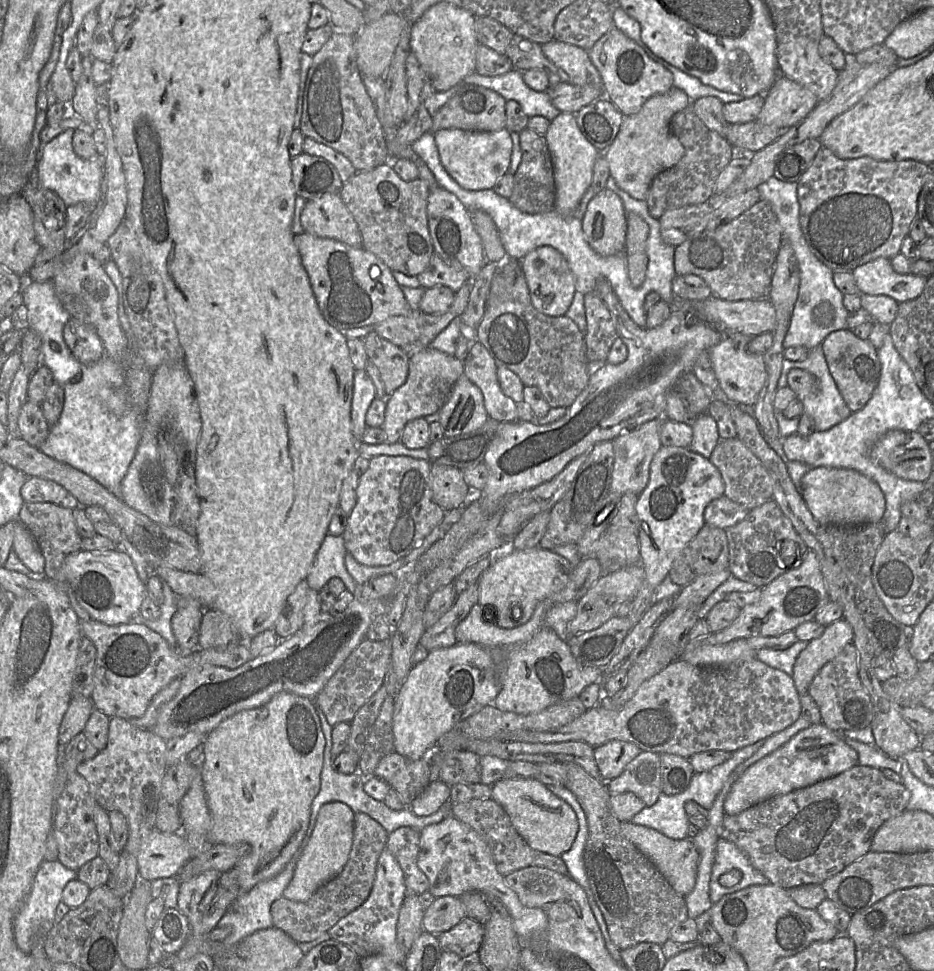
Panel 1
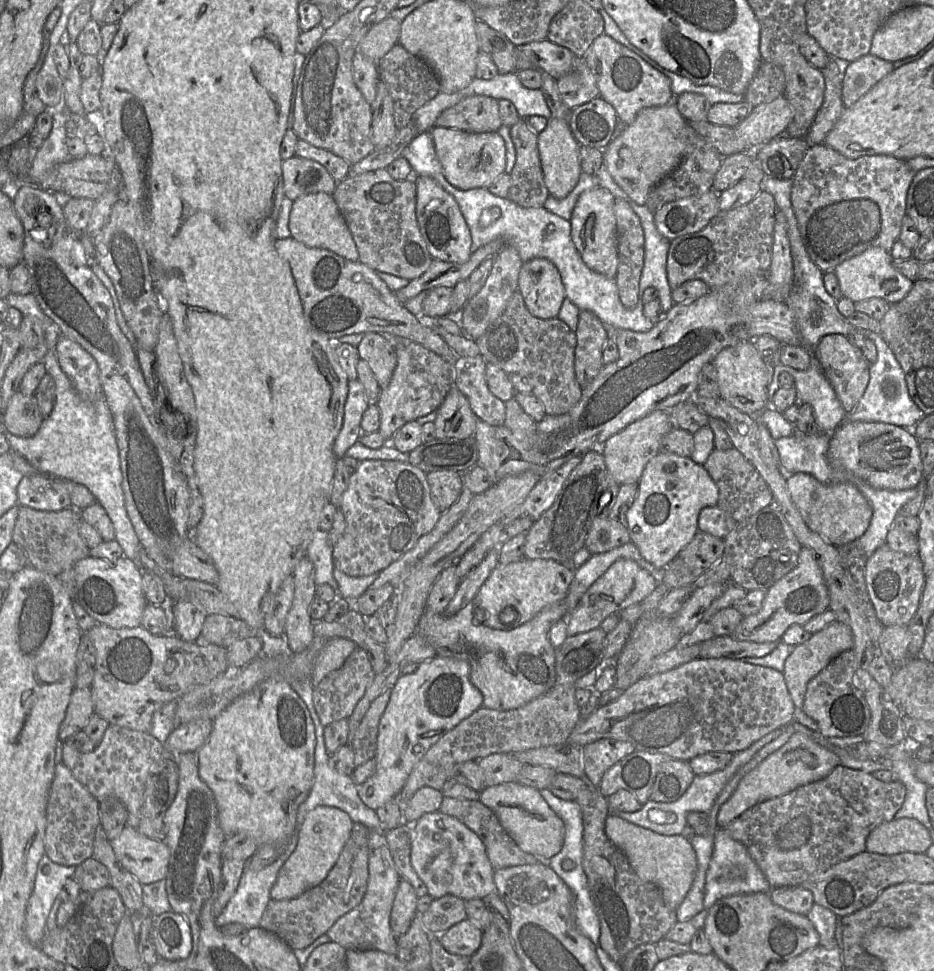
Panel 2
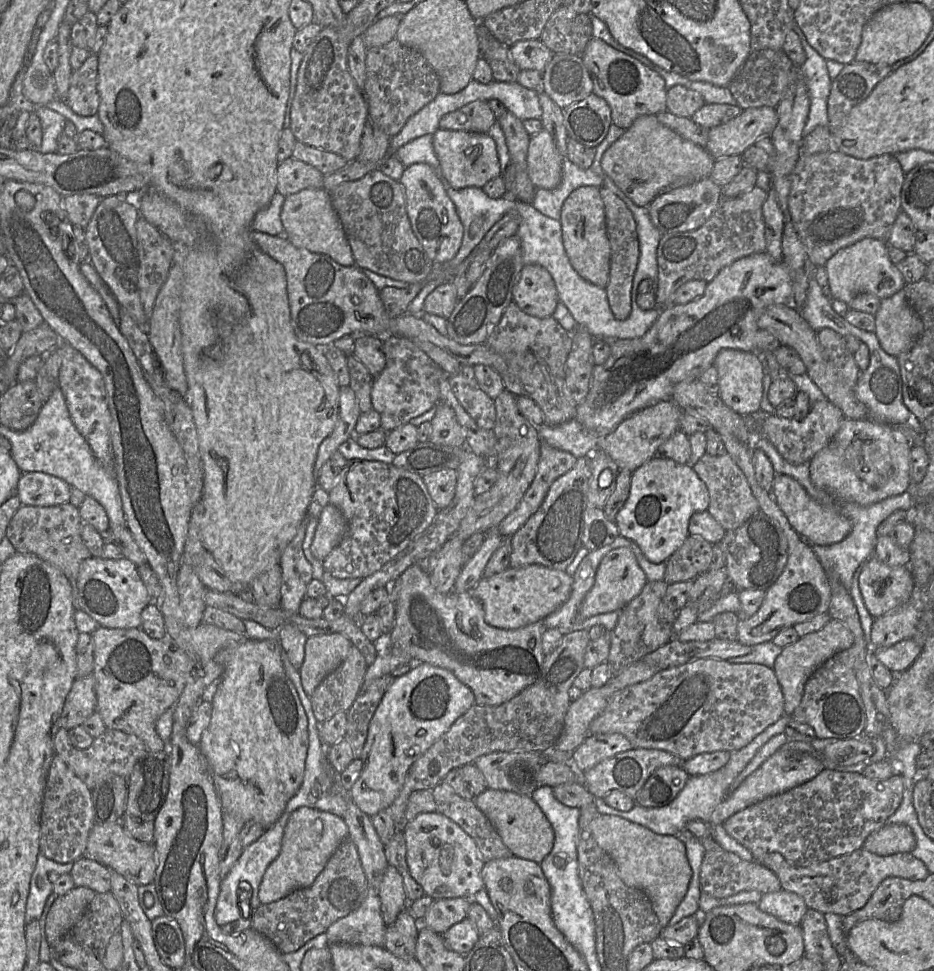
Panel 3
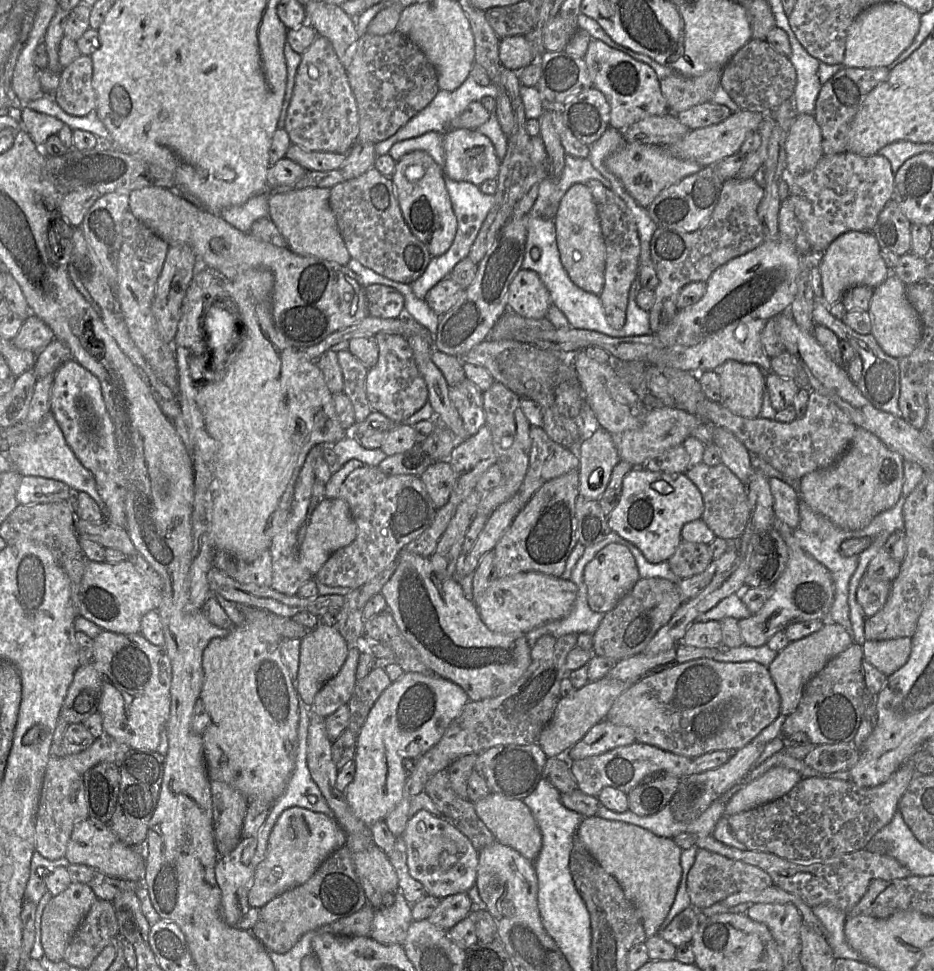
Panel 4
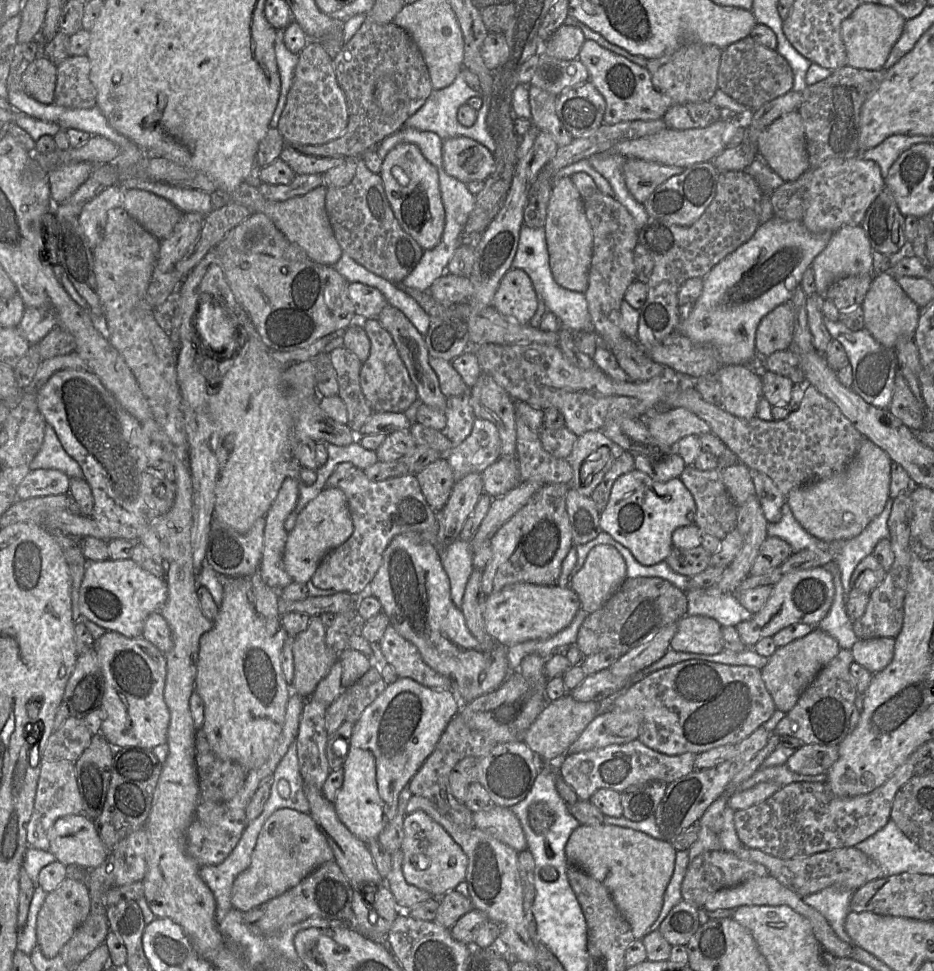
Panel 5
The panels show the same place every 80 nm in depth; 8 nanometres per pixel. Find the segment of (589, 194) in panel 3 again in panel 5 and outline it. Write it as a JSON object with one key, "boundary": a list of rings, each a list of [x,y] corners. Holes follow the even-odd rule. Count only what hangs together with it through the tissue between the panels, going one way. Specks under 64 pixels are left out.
{"boundary":[[[562,177],[553,185],[544,230],[554,280],[563,288],[584,293],[588,287],[592,261],[593,232],[583,199],[570,177]]]}

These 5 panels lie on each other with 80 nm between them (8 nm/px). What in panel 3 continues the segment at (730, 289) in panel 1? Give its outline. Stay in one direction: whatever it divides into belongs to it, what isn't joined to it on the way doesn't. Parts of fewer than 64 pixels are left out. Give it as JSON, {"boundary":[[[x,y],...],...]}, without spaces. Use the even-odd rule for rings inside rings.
{"boundary":[[[755,186],[738,197],[723,198],[710,219],[697,230],[662,233],[657,248],[658,282],[654,293],[656,308],[662,311],[672,306],[674,293],[684,283],[690,280],[704,280],[709,283],[723,268],[733,262],[752,254],[766,252],[765,223],[762,208],[767,195],[767,191]]]}

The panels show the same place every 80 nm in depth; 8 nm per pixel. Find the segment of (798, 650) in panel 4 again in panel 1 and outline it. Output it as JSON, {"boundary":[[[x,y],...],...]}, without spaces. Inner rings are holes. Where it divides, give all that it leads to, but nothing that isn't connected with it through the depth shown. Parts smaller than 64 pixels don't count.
{"boundary":[[[844,619],[838,620],[835,623],[827,625],[823,634],[810,641],[806,648],[797,657],[793,673],[791,675],[795,687],[799,695],[808,692],[809,685],[819,670],[829,661],[834,659],[842,649],[853,642],[853,629],[851,625]]]}

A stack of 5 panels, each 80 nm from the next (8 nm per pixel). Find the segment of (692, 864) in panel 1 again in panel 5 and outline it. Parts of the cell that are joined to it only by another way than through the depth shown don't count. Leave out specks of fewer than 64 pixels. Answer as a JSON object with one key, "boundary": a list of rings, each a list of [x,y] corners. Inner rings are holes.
{"boundary":[[[580,824],[573,830],[565,846],[568,866],[582,869],[609,890],[616,906],[629,922],[635,939],[643,939],[647,935],[647,929],[659,917],[664,894],[674,872],[676,853],[677,850],[670,841],[656,839],[630,828],[607,824]]]}

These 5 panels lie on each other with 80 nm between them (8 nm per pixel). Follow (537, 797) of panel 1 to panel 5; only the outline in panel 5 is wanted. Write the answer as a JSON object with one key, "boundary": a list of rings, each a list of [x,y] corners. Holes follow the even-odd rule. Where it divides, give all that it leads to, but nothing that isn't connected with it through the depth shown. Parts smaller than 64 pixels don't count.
{"boundary":[[[494,806],[473,813],[475,827],[492,835],[518,853],[527,850],[527,841],[517,816],[508,807]]]}

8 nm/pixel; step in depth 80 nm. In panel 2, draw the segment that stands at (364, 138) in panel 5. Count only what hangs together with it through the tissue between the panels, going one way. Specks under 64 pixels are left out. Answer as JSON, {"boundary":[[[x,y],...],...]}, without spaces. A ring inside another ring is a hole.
{"boundary":[[[399,43],[395,44],[376,63],[379,82],[384,82],[393,99],[393,118],[398,130],[411,122],[412,115],[425,103],[440,93],[440,83],[437,75],[419,57],[411,54]]]}

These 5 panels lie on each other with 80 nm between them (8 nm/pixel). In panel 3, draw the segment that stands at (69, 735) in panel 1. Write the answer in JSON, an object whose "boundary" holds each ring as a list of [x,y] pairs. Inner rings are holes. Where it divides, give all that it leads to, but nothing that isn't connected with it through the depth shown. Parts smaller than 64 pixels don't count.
{"boundary":[[[93,674],[77,678],[68,693],[62,714],[58,721],[58,729],[70,730],[81,726],[97,710],[97,694]]]}

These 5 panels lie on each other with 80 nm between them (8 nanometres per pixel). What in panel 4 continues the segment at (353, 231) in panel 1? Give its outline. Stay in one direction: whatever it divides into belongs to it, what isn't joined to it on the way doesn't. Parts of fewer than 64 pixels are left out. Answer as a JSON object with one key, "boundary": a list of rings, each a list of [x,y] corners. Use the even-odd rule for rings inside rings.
{"boundary":[[[304,188],[272,193],[268,197],[268,218],[284,237],[289,249],[301,256],[312,256],[346,266],[351,256],[329,206],[329,188]]]}

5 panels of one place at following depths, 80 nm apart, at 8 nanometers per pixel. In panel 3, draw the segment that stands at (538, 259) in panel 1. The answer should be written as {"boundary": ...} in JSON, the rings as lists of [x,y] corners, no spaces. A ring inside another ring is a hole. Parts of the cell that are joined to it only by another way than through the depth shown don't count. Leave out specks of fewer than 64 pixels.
{"boundary":[[[524,265],[513,287],[512,299],[526,314],[546,318],[553,315],[559,303],[555,282],[546,268]]]}

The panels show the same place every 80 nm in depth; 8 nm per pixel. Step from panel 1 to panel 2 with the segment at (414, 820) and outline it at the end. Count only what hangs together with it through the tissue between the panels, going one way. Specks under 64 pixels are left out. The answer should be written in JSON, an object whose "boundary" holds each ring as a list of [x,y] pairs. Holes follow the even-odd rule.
{"boundary":[[[288,677],[288,679],[286,680],[291,684],[294,690],[304,701],[313,720],[315,726],[315,736],[316,736],[316,745],[315,745],[315,754],[314,754],[314,758],[315,758],[314,783],[309,792],[308,797],[298,807],[297,810],[298,826],[303,822],[306,815],[310,811],[312,811],[315,807],[331,806],[331,807],[339,808],[344,812],[346,812],[354,823],[359,822],[367,826],[370,830],[379,830],[383,832],[376,810],[367,807],[360,799],[358,795],[358,785],[354,783],[351,775],[341,774],[331,766],[330,754],[328,753],[324,742],[324,736],[323,736],[324,726],[320,722],[320,719],[314,708],[314,703],[313,703],[314,687],[310,684],[309,680],[297,679],[292,677]]]}

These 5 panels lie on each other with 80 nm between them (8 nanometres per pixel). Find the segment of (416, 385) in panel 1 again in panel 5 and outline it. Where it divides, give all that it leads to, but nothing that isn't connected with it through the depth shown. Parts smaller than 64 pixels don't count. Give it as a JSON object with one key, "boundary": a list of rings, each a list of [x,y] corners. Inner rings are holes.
{"boundary":[[[376,319],[360,323],[371,342],[369,356],[360,371],[360,386],[365,399],[373,412],[407,413],[419,402],[418,395],[391,335]]]}

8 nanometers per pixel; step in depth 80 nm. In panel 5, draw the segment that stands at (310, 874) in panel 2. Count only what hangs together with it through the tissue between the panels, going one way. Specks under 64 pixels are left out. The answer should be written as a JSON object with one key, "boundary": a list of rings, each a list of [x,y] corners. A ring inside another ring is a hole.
{"boundary":[[[289,808],[276,810],[264,823],[251,855],[251,863],[235,879],[231,891],[234,909],[246,912],[296,886],[322,864],[333,860],[325,835],[309,813]]]}

